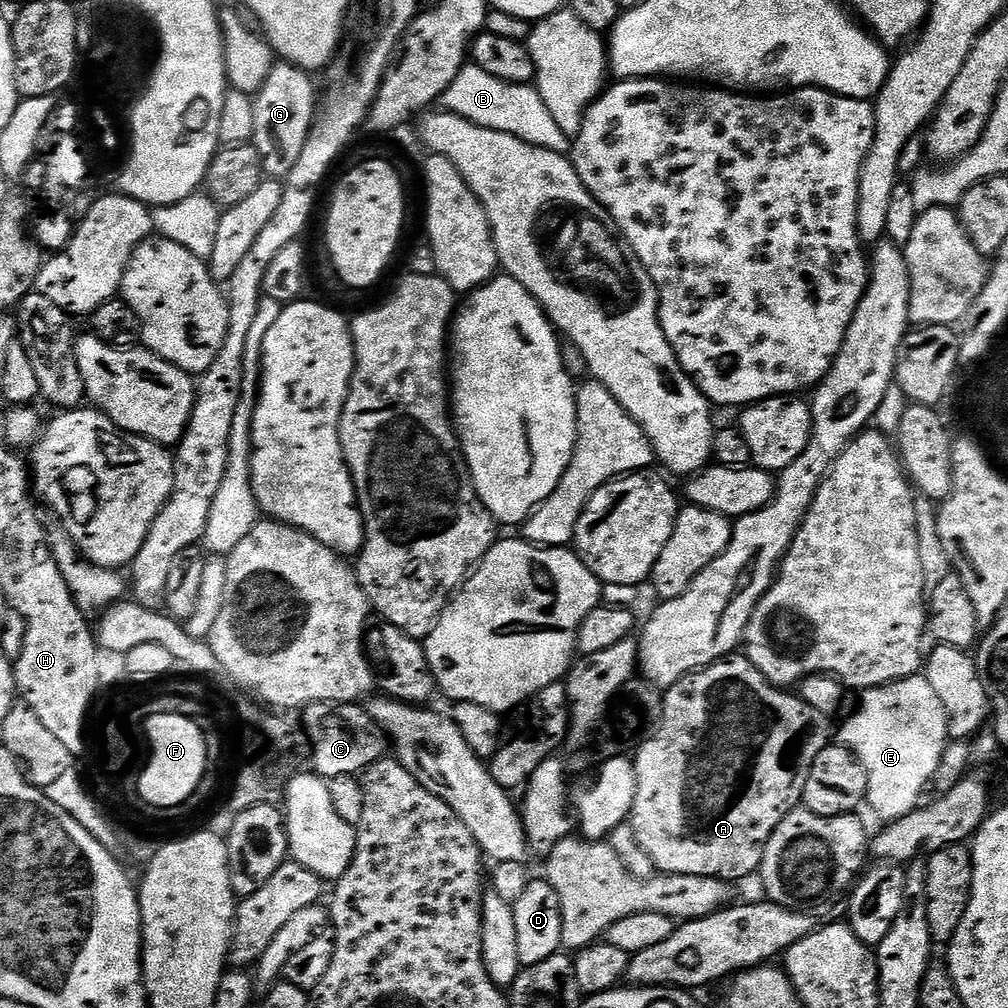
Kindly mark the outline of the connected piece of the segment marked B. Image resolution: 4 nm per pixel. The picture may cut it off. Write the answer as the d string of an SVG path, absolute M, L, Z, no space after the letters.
M475 65L464 66L458 78L441 96L440 104L445 111L466 121L500 133L508 133L527 144L554 150L556 153L567 153L571 149L570 138L558 126L535 87L498 79Z

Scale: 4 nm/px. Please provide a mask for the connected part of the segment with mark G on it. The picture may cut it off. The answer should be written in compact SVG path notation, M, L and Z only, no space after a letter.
M287 62L273 63L270 74L260 92L254 96L254 135L251 143L255 144L258 154L262 158L265 173L272 178L286 178L290 170L302 158L302 146L306 146L306 138L312 129L312 122L318 111L318 88L312 85L313 77L304 69Z

